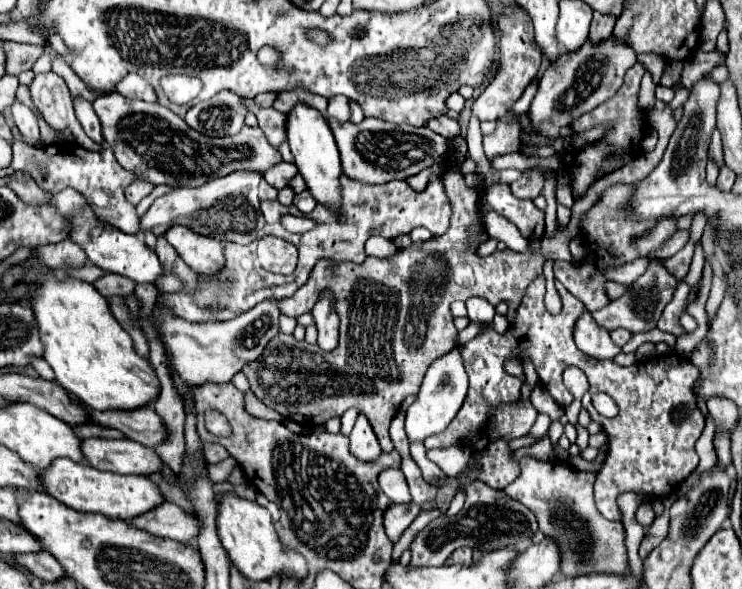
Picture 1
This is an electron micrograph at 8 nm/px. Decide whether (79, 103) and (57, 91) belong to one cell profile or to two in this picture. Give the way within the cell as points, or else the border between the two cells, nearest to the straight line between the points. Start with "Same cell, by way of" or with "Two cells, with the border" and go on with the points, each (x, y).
Two cells, with the border (73, 97), (75, 115), (78, 117), (84, 132), (94, 142), (103, 145)

